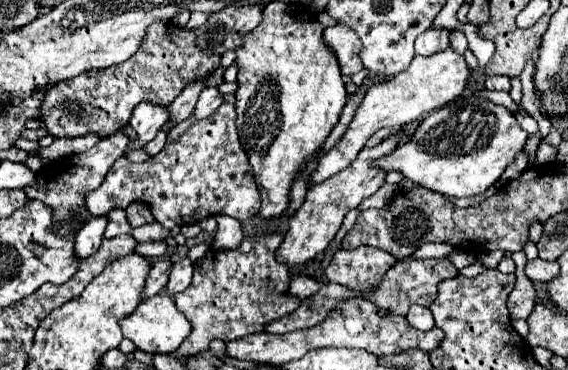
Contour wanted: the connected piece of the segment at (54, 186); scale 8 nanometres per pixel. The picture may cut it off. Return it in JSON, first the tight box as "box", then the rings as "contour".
{"box":[25,130,129,234],"contour":[[[119,130],[117,134],[109,136],[109,138],[103,138],[101,142],[97,142],[93,148],[89,148],[87,152],[81,152],[81,154],[73,154],[73,156],[67,156],[67,158],[61,158],[61,160],[55,160],[55,162],[49,162],[45,164],[43,170],[37,172],[37,184],[33,186],[27,186],[25,192],[27,196],[33,200],[41,200],[45,202],[47,206],[53,208],[55,212],[55,220],[57,222],[63,222],[63,234],[71,232],[71,230],[79,230],[79,226],[67,226],[69,218],[73,212],[77,212],[81,216],[81,222],[87,222],[87,218],[91,216],[85,206],[83,206],[83,198],[85,198],[85,192],[91,192],[95,188],[99,188],[109,172],[109,168],[113,166],[113,162],[117,158],[121,158],[125,154],[129,146],[129,136]]]}

